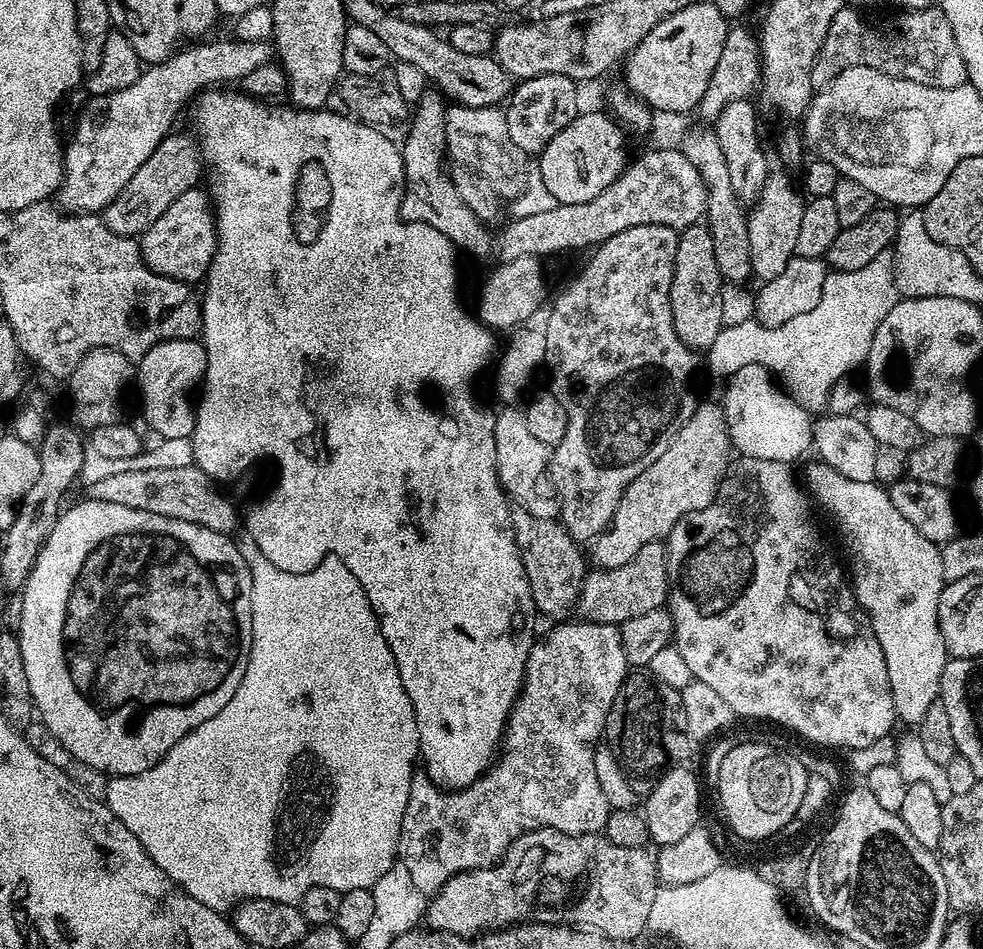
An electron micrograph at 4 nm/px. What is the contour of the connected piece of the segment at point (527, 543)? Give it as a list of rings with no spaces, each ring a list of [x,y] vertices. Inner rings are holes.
[[[513,507],[511,513],[518,554],[530,582],[530,594],[536,603],[537,613],[560,616],[556,618],[567,617],[564,615],[576,607],[586,575],[586,556],[580,553],[581,545],[565,530],[559,519],[538,518],[538,514],[530,514],[525,508],[518,507]]]

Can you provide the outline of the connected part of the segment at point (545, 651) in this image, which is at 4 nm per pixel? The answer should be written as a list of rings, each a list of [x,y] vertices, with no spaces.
[[[585,620],[583,622],[575,622],[576,624],[564,624],[568,622],[560,622],[556,629],[553,632],[548,632],[544,637],[537,639],[533,643],[530,654],[528,655],[528,661],[524,667],[524,684],[520,687],[520,695],[516,698],[516,705],[512,708],[512,713],[508,716],[508,724],[504,727],[504,738],[502,741],[502,747],[494,761],[494,763],[489,766],[484,773],[476,779],[473,784],[466,786],[465,788],[458,788],[455,790],[445,790],[438,788],[436,783],[431,780],[426,774],[416,774],[413,775],[412,781],[410,782],[410,798],[406,798],[406,814],[402,814],[402,822],[400,823],[400,847],[398,849],[398,860],[399,863],[404,864],[408,870],[410,870],[411,880],[414,882],[414,886],[417,887],[417,890],[423,894],[434,894],[439,888],[444,885],[447,880],[454,878],[454,874],[459,872],[465,872],[471,868],[485,868],[491,864],[496,863],[496,861],[502,858],[502,854],[505,852],[514,840],[517,840],[523,832],[533,832],[535,828],[553,828],[554,830],[562,830],[566,834],[586,834],[587,832],[600,832],[601,829],[605,827],[607,822],[610,809],[608,803],[606,802],[606,797],[602,795],[602,789],[598,786],[598,777],[594,770],[594,754],[596,753],[598,745],[601,743],[602,737],[604,736],[604,723],[606,718],[610,714],[610,706],[614,702],[614,698],[618,694],[618,690],[622,686],[625,676],[628,675],[630,671],[630,665],[626,654],[622,650],[622,638],[620,637],[619,627],[615,624],[603,624],[602,622],[594,622],[593,620]]]

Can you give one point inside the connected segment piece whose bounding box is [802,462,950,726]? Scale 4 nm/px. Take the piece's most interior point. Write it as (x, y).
(896, 574)

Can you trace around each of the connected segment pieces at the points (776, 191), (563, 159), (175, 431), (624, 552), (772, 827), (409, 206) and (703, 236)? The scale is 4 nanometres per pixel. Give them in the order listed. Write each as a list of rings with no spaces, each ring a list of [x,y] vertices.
[[[771,171],[757,195],[754,208],[749,211],[750,260],[752,274],[759,281],[773,280],[782,274],[788,261],[795,256],[799,223],[802,222],[804,200],[800,198],[789,173]]]
[[[581,111],[566,130],[558,130],[558,134],[550,138],[550,146],[540,153],[538,173],[557,204],[577,204],[598,198],[598,194],[619,178],[629,163],[625,129],[615,116],[604,112]]]
[[[199,339],[167,340],[141,356],[138,361],[138,388],[140,404],[144,408],[156,408],[156,432],[168,440],[187,441],[194,430],[193,401],[188,399],[201,387],[206,374],[206,350]]]
[[[716,402],[714,404],[697,403],[688,421],[672,435],[672,441],[668,443],[666,450],[658,454],[658,458],[654,458],[654,462],[650,462],[650,466],[646,466],[646,470],[642,470],[642,474],[638,474],[638,478],[630,482],[630,486],[626,486],[618,502],[618,510],[614,510],[614,518],[608,525],[608,529],[605,532],[599,532],[590,541],[591,563],[598,568],[622,566],[622,562],[628,562],[634,554],[638,554],[638,550],[642,550],[646,542],[663,541],[668,531],[686,514],[697,512],[708,506],[716,497],[716,489],[719,488],[722,478],[728,473],[730,467],[728,455],[733,455],[733,452],[734,447],[728,436],[727,423],[724,420],[721,405]]]
[[[737,742],[722,760],[714,785],[733,834],[744,840],[768,840],[775,832],[787,829],[798,814],[809,773],[798,757],[772,744]]]
[[[428,90],[420,100],[414,104],[414,115],[407,125],[408,137],[402,140],[402,151],[404,153],[404,196],[400,199],[400,215],[405,220],[415,224],[429,224],[434,230],[442,230],[446,238],[455,244],[461,253],[469,252],[472,256],[488,256],[492,252],[492,232],[487,223],[476,217],[474,210],[462,202],[458,190],[454,186],[449,169],[443,168],[446,161],[446,122],[444,113],[446,111],[446,100],[439,91]]]
[[[697,222],[690,227],[681,229],[678,240],[678,251],[675,255],[674,278],[671,279],[671,316],[674,318],[675,332],[682,338],[685,345],[693,350],[706,350],[713,344],[714,338],[720,333],[722,325],[722,287],[724,279],[719,272],[718,262],[714,256],[714,240],[707,225]]]

